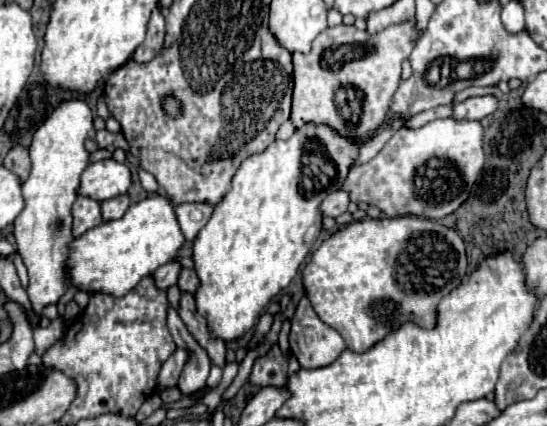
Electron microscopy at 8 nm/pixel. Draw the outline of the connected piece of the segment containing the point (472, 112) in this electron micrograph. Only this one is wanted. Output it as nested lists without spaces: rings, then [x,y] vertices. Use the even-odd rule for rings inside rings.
[[[482,95],[482,97],[470,97],[454,107],[452,117],[456,119],[474,119],[482,121],[484,117],[496,113],[500,105],[500,99],[496,95]]]

